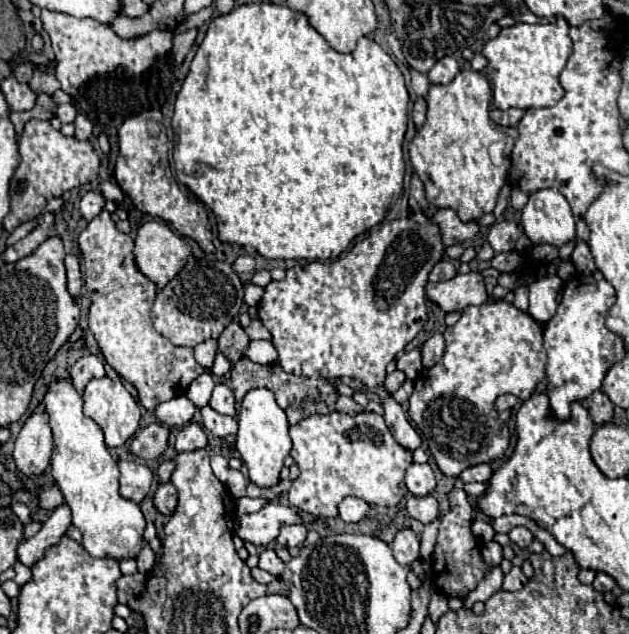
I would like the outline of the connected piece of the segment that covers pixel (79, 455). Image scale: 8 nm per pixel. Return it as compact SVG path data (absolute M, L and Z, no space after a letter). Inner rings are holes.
M69 379L57 381L45 393L41 407L49 413L55 439L51 473L71 509L73 525L81 531L81 545L91 557L113 557L117 561L137 557L145 545L145 517L135 501L121 497L117 461L109 455L99 425L83 413L81 393L73 389Z

